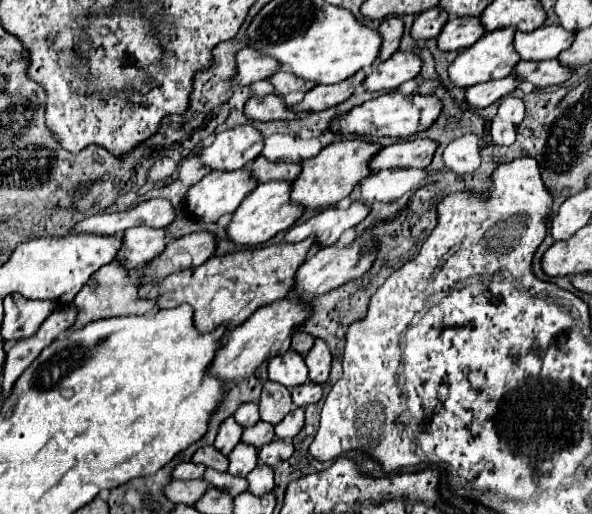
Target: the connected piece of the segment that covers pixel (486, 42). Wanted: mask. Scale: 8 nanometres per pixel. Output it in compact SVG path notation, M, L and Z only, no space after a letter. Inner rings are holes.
M508 26L504 30L500 28L500 30L494 30L494 32L486 32L476 44L472 44L468 50L458 54L458 58L448 68L450 80L456 86L468 88L468 86L474 86L478 82L506 78L514 70L514 66L520 62L520 56L516 56L516 52L512 48L512 36L514 34L516 34L516 28L512 28L512 26Z

